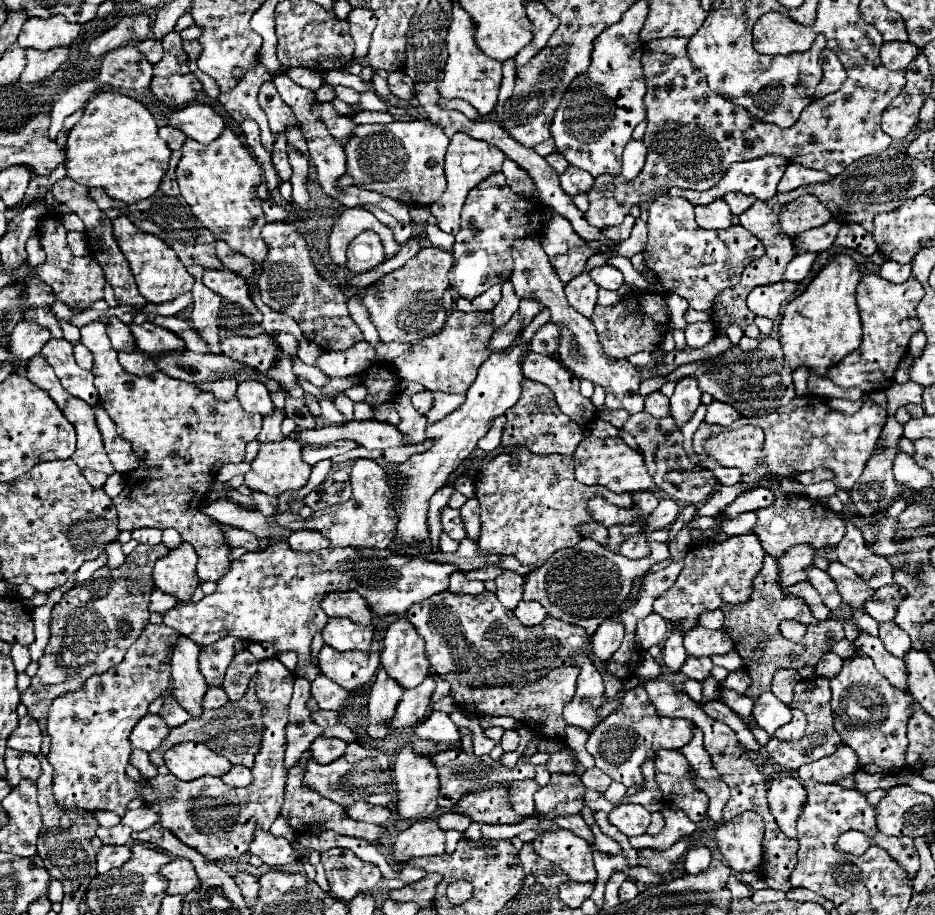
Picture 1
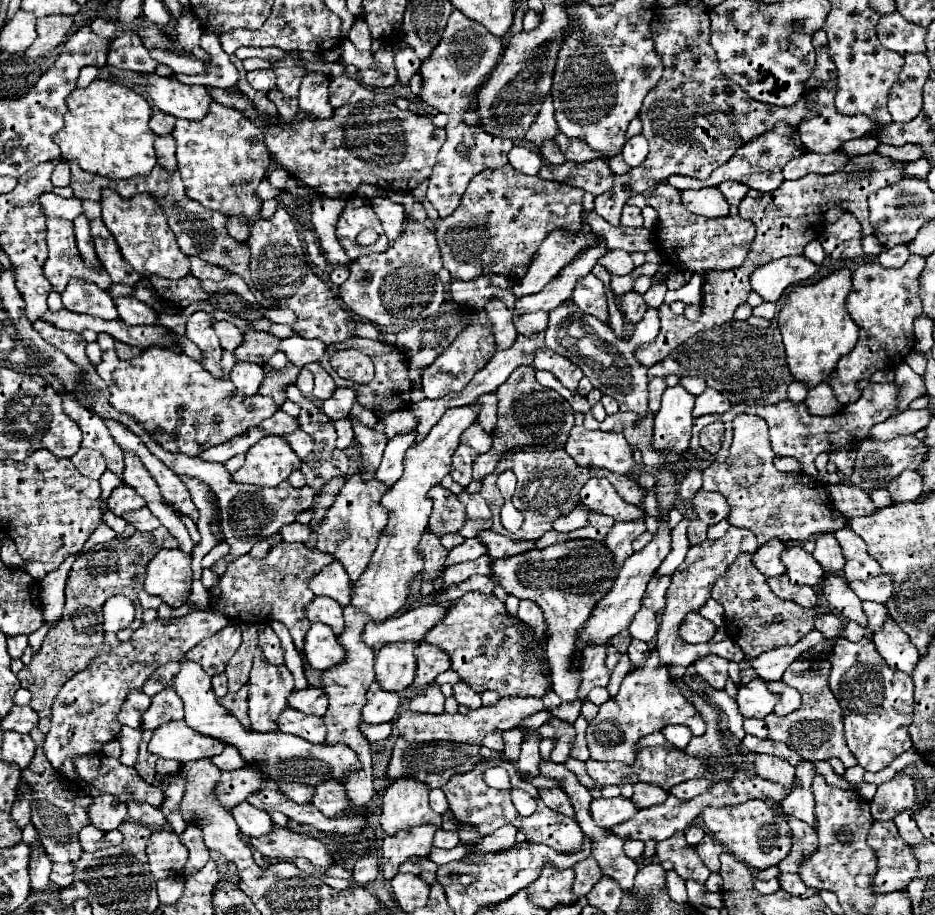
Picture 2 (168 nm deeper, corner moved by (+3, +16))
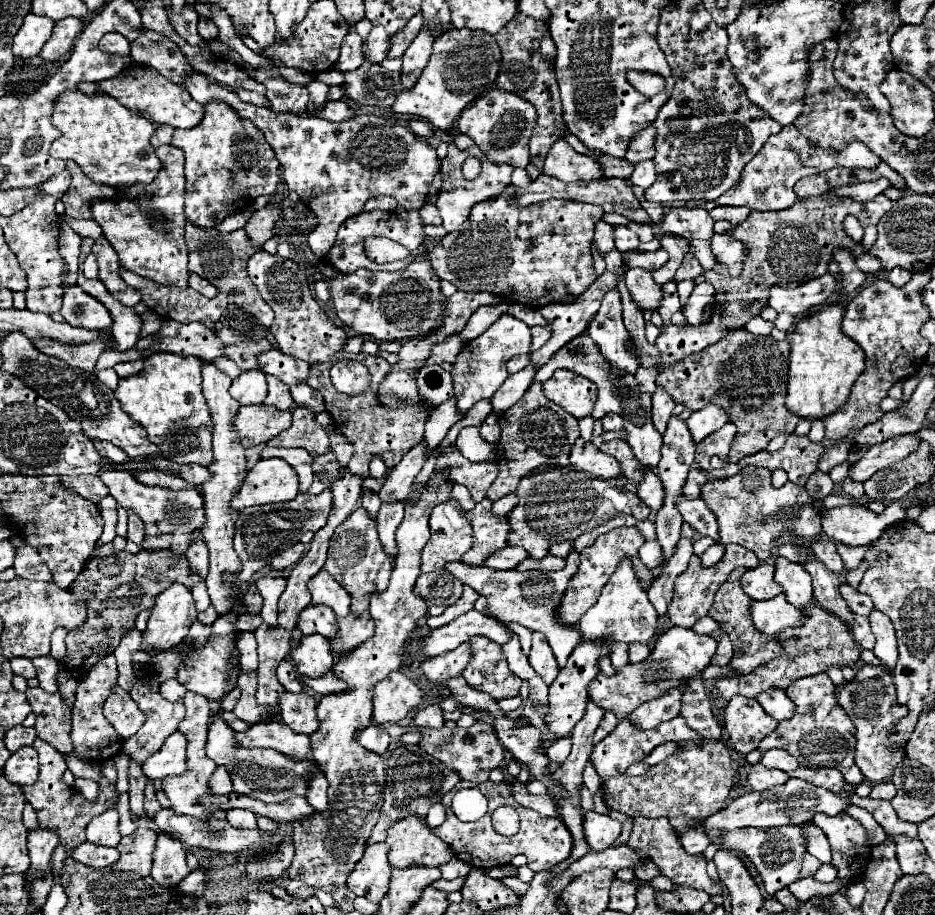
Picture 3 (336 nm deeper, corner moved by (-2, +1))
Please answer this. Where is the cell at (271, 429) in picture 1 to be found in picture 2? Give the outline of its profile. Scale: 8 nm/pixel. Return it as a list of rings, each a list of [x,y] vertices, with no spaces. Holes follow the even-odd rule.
[[[292,364],[284,366],[284,368],[280,368],[280,370],[274,370],[274,368],[266,370],[266,378],[264,378],[264,382],[260,384],[260,394],[274,398],[274,402],[276,402],[278,406],[282,406],[284,400],[286,400],[286,388],[296,382],[298,372],[300,372],[300,370],[294,368]]]

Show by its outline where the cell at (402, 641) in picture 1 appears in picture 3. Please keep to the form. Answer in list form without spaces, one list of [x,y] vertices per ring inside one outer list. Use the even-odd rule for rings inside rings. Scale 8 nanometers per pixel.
[[[393,671],[391,675],[387,675],[387,679],[375,685],[373,693],[373,719],[377,723],[397,723],[425,697],[425,693],[401,671]]]

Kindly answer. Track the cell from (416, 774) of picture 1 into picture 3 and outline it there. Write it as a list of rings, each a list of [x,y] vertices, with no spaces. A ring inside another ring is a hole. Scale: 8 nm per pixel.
[[[407,815],[387,829],[389,863],[395,867],[427,865],[437,867],[453,857],[451,847],[439,839],[417,815]]]

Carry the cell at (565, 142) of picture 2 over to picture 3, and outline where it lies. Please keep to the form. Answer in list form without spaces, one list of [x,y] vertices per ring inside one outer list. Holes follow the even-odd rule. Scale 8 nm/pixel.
[[[601,155],[597,159],[603,163],[603,177],[627,179],[633,173],[633,163],[627,163],[627,159],[613,159],[611,155]]]

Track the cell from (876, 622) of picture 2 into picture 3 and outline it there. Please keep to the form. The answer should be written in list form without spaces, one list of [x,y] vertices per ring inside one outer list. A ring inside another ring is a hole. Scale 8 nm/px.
[[[855,617],[855,625],[851,627],[851,633],[863,649],[873,649],[875,647],[875,635],[871,633],[871,625],[869,625],[867,617]]]

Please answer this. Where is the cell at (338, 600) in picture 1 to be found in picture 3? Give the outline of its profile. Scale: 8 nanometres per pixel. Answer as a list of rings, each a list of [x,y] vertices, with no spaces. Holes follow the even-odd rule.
[[[321,569],[311,581],[309,581],[309,591],[311,591],[311,603],[313,605],[327,605],[335,611],[335,615],[343,617],[349,615],[349,603],[351,597],[347,595],[347,589],[343,589],[331,573]]]

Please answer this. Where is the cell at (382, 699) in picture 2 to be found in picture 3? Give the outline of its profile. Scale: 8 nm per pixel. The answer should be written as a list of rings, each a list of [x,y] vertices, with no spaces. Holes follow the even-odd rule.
[[[371,721],[363,731],[359,731],[357,739],[365,749],[369,749],[369,751],[373,751],[377,755],[383,755],[387,751],[389,743],[391,743],[391,737],[389,737],[385,725],[375,723],[375,721]]]

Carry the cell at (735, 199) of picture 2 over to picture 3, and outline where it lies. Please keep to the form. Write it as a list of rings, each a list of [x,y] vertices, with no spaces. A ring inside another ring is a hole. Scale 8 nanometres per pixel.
[[[715,207],[715,209],[711,209],[709,213],[711,213],[711,217],[713,217],[715,221],[727,219],[729,223],[737,225],[737,223],[741,223],[741,221],[751,213],[751,209],[747,209],[747,207]]]

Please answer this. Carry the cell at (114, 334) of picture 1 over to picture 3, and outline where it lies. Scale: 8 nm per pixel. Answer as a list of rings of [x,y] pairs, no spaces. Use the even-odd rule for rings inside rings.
[[[71,287],[65,291],[63,307],[59,313],[73,327],[97,331],[111,329],[111,313],[107,307],[103,307],[103,303],[97,299],[91,299],[91,295],[87,295],[81,287]]]

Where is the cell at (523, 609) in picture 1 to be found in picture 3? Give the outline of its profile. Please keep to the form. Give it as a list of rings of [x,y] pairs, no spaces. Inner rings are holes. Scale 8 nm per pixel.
[[[539,631],[533,633],[533,647],[531,647],[531,653],[529,653],[529,663],[535,669],[535,673],[547,685],[551,685],[553,679],[557,677],[557,673],[559,673],[559,667],[557,667],[557,661],[553,657],[553,651],[551,651],[545,635],[539,633]]]

